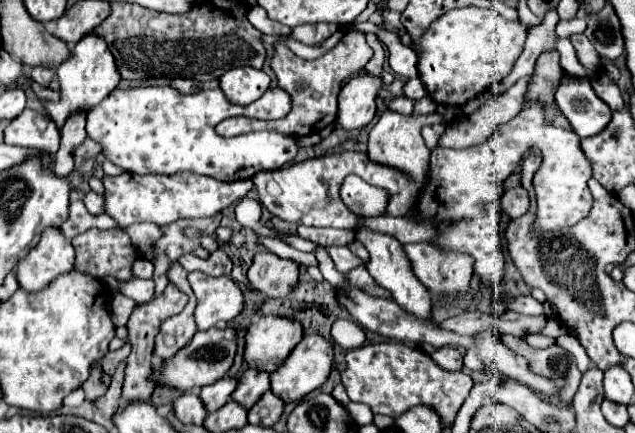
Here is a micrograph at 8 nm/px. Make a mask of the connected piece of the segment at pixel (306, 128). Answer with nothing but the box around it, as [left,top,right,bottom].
[216,31,372,137]

